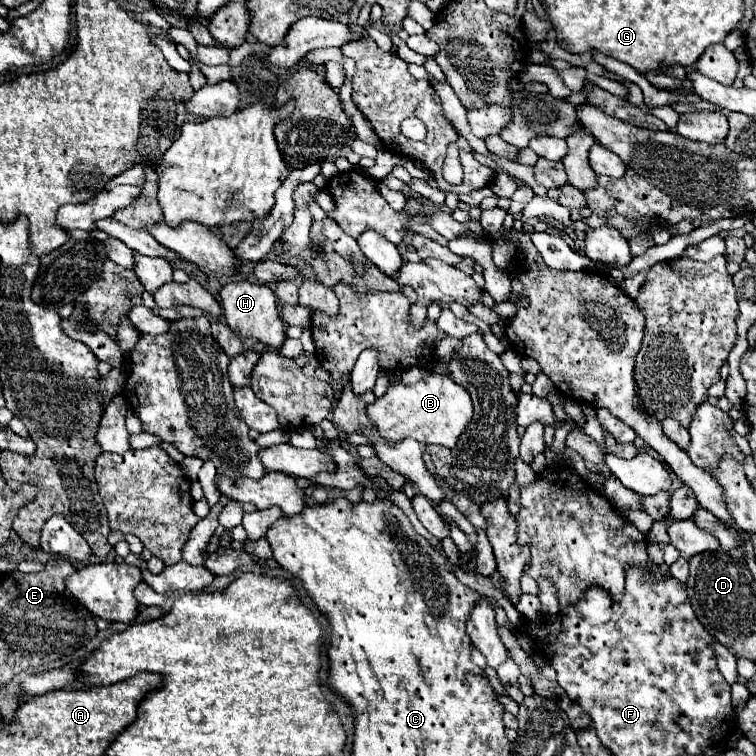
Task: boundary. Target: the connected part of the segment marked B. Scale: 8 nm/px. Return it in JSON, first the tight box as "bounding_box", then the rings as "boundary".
{"bounding_box":[366,373,472,447],"boundary":[[[428,373],[414,385],[394,381],[386,393],[366,407],[368,417],[380,435],[388,441],[400,441],[412,437],[420,443],[436,443],[444,447],[456,447],[456,441],[468,421],[472,419],[472,399],[464,387],[454,383],[448,375]]]}

